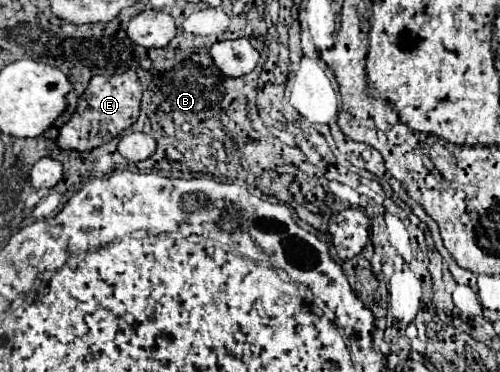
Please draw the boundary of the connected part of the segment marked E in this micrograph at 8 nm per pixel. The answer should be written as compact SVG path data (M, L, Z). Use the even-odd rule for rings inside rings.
M128 69L120 75L110 75L110 77L100 77L100 75L92 77L86 91L78 99L78 107L74 115L58 129L58 147L74 149L82 153L112 141L124 129L136 123L138 111L140 111L140 99L142 99L142 85L134 69Z

